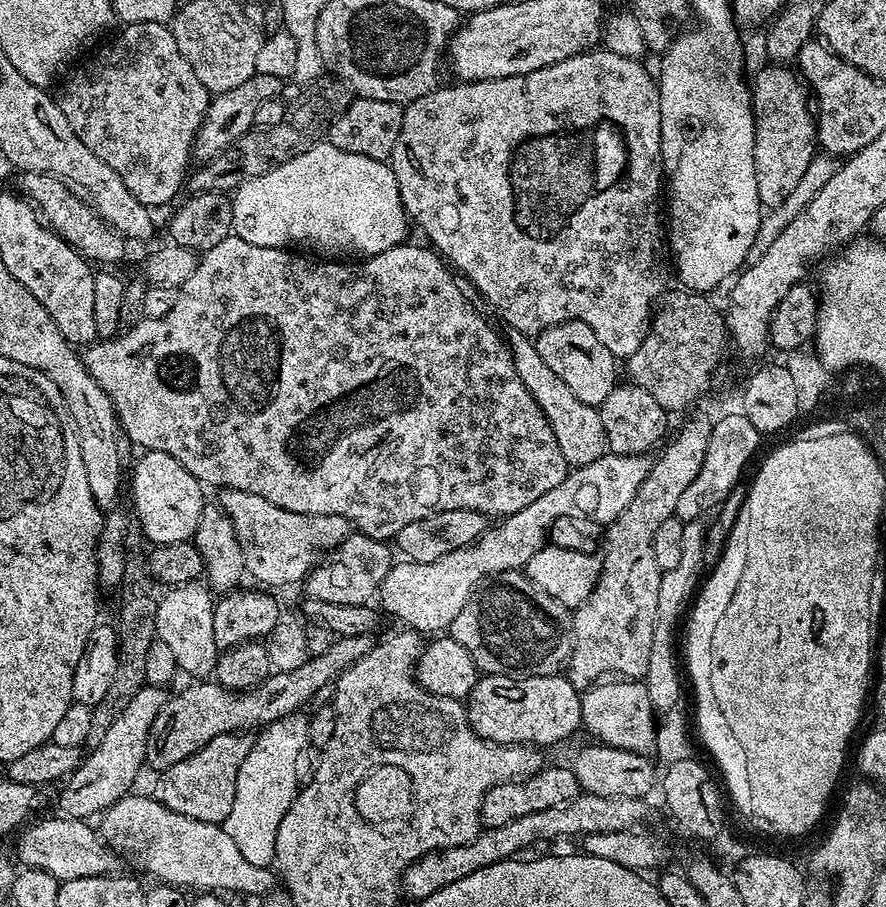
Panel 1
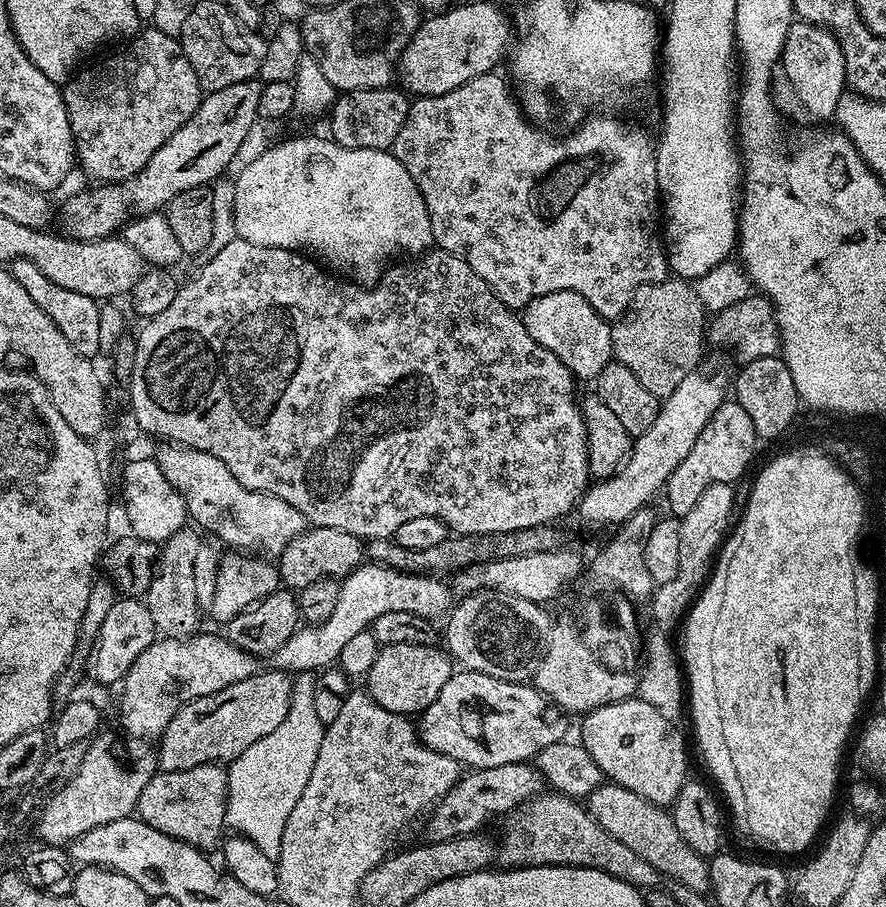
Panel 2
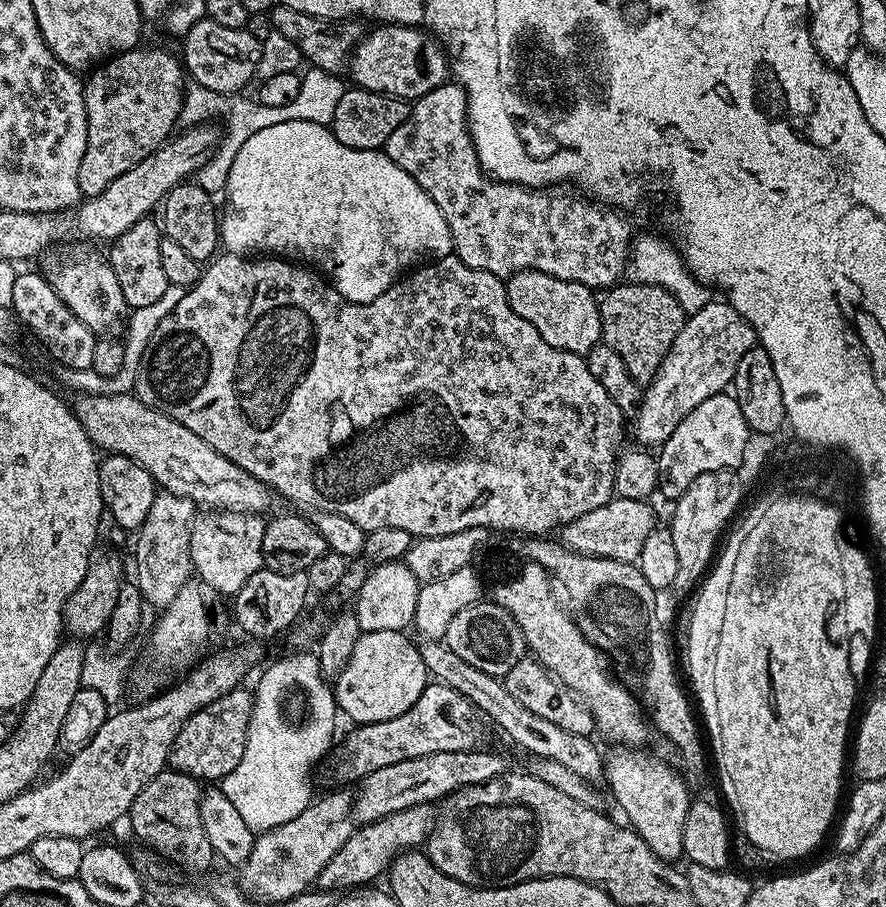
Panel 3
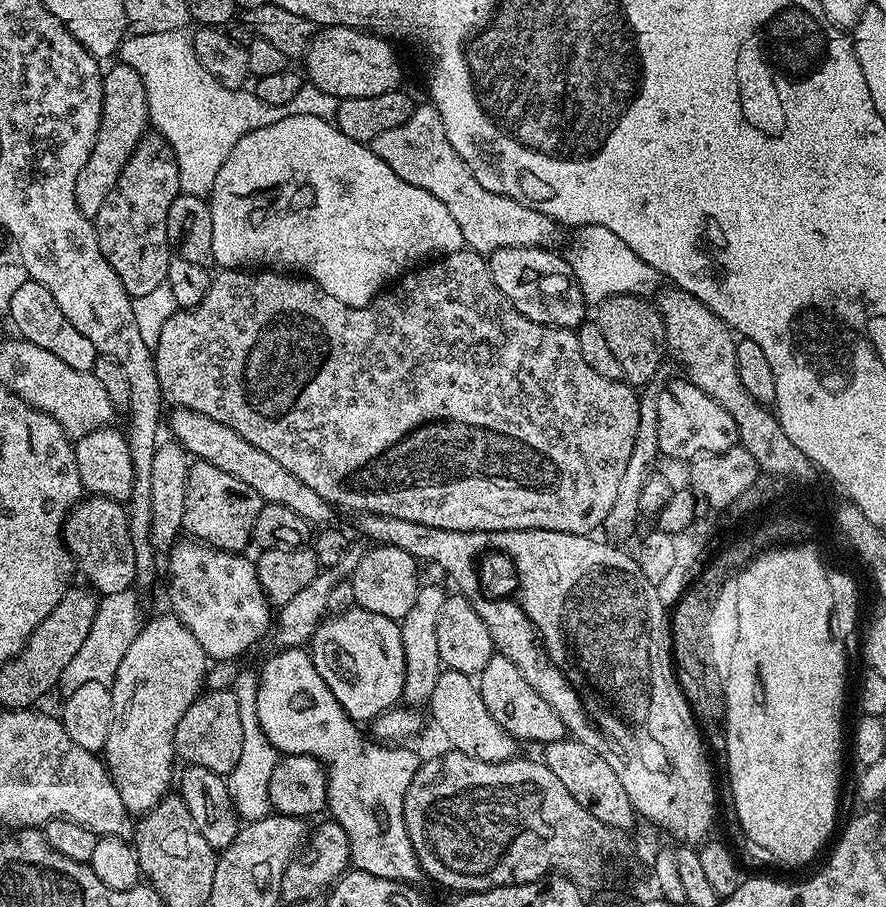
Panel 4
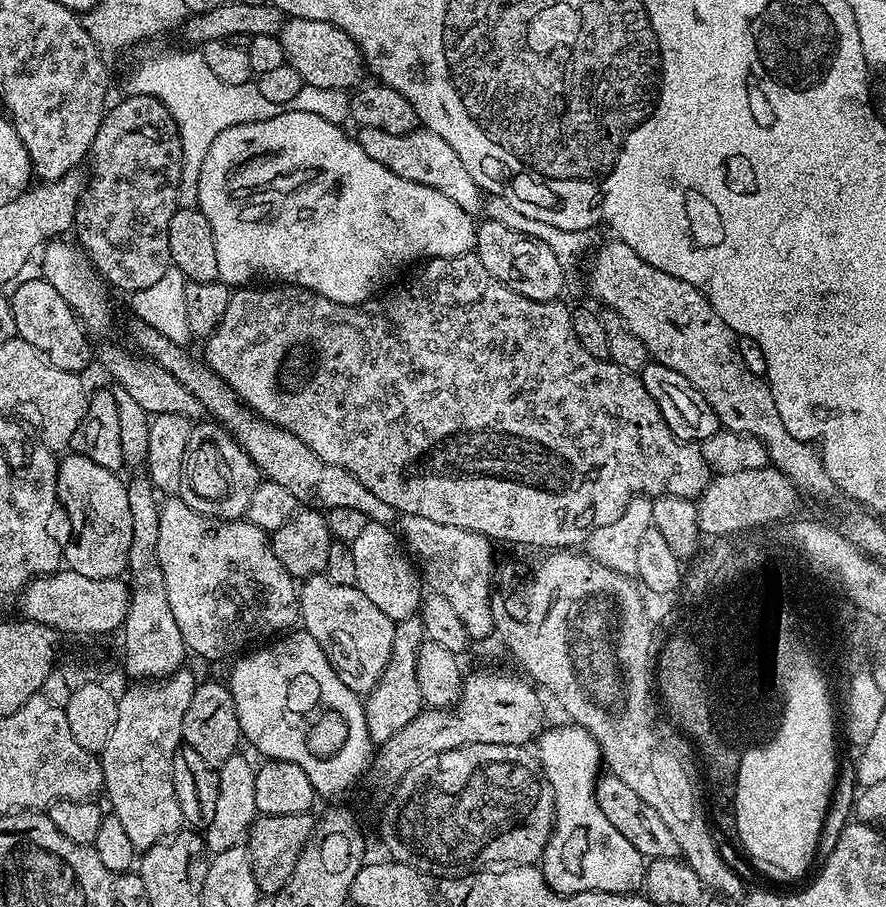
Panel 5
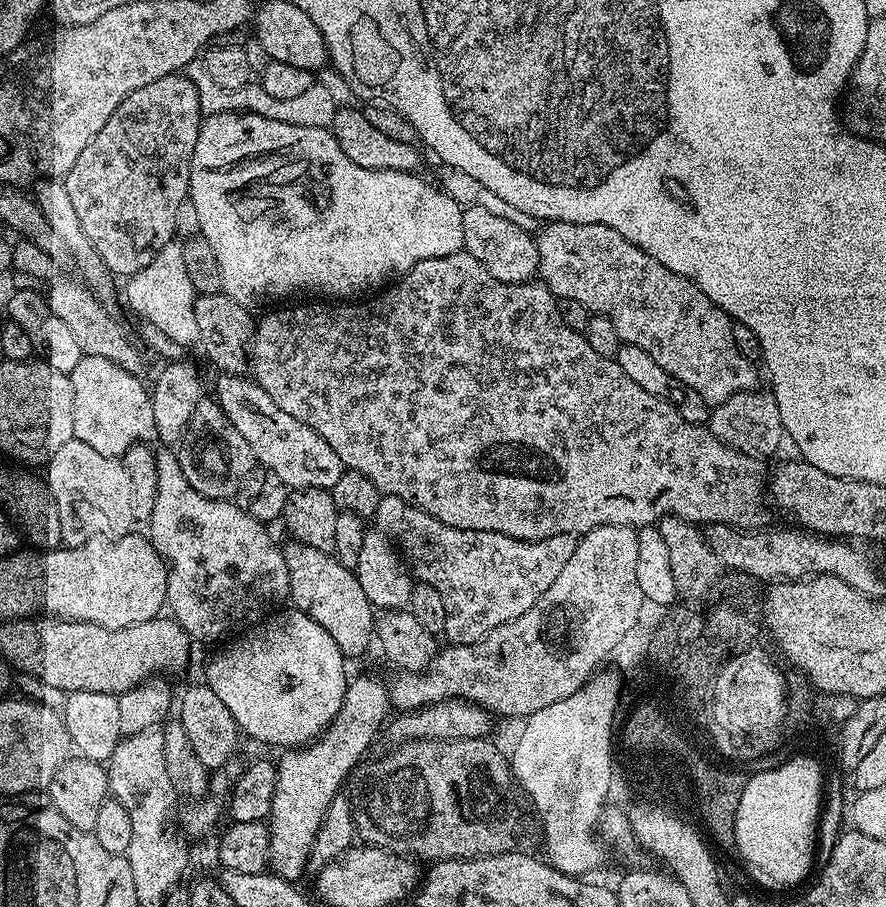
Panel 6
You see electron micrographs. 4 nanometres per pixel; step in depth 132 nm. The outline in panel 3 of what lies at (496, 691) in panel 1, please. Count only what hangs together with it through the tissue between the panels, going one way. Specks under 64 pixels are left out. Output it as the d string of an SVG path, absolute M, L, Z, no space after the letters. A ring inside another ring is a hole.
M430 682L422 690L418 702L406 710L406 714L398 714L398 718L390 718L390 722L370 722L369 724L355 725L352 733L344 740L340 753L331 757L336 767L336 776L340 782L351 782L362 779L374 770L382 770L382 766L394 766L394 762L402 762L410 758L422 758L426 754L438 754L450 750L470 752L481 747L484 740L485 717L480 709L475 708L458 690L439 682Z

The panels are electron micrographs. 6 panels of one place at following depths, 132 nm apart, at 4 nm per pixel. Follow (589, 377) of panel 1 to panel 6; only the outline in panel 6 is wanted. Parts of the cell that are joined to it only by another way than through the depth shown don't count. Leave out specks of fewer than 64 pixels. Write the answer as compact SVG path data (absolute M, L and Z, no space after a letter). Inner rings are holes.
M483 206L464 208L463 213L463 251L478 258L478 262L482 262L494 278L511 284L527 284L537 275L540 255L533 233L514 226L514 222L506 222L506 218L498 218L498 214L490 214L490 210L485 210Z

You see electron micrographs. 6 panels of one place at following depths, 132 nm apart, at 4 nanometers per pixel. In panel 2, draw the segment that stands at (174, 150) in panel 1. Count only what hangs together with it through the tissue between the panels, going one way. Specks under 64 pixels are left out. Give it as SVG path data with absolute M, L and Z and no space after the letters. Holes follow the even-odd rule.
M147 28L131 37L130 43L124 46L129 48L122 49L117 56L106 57L101 64L89 63L63 85L72 137L76 143L76 159L79 167L84 167L85 174L96 179L93 181L119 182L138 174L142 166L154 158L154 150L168 141L170 134L185 124L200 105L202 89L198 74L194 74L194 66L190 66L184 57L179 39L156 28Z

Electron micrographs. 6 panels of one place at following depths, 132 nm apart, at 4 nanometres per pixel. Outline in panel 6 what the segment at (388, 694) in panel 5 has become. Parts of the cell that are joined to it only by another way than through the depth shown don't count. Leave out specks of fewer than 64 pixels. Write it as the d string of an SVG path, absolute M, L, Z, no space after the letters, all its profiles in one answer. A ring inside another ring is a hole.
M353 675L348 681L340 715L312 743L285 751L281 755L284 757L278 760L268 835L272 838L270 868L283 880L299 881L304 867L309 867L314 838L330 802L341 791L340 780L351 774L352 767L367 754L389 719L388 690L389 685L376 676Z

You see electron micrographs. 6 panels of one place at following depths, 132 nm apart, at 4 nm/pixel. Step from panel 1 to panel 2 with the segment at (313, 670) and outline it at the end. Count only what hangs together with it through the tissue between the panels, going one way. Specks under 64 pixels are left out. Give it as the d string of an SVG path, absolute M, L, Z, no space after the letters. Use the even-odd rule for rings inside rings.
M261 670L250 678L242 678L242 682L234 682L234 686L226 686L226 690L184 704L158 738L159 771L190 770L203 764L236 760L246 746L254 746L258 738L266 738L282 722L292 701L292 682L289 673Z

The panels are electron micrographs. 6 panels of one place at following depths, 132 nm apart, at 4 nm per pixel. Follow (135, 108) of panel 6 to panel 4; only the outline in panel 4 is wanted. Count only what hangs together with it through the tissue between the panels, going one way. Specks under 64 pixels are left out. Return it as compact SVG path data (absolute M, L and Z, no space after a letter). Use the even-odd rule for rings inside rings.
M144 135L134 154L130 154L114 190L106 194L102 210L98 210L94 217L98 246L114 274L118 274L118 282L122 282L133 298L150 294L150 290L162 286L168 279L170 249L166 214L170 210L170 202L174 202L178 195L181 191L174 150L164 136Z

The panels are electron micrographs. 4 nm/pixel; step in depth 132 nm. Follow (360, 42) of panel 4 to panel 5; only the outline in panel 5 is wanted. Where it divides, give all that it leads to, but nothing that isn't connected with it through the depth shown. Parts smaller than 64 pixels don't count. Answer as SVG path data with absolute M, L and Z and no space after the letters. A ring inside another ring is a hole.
M288 18L285 19L278 35L286 63L294 70L298 70L306 84L352 90L361 83L360 75L365 75L366 72L364 56L358 50L354 38L338 30L338 26L310 18Z

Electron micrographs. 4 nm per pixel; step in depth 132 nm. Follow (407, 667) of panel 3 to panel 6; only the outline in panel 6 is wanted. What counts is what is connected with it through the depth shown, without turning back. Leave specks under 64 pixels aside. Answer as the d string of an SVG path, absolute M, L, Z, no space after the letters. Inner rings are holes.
M288 542L282 551L288 571L288 596L299 611L305 612L334 642L345 657L360 656L374 640L374 607L359 585L355 571L344 568L331 552L314 550L314 546Z

